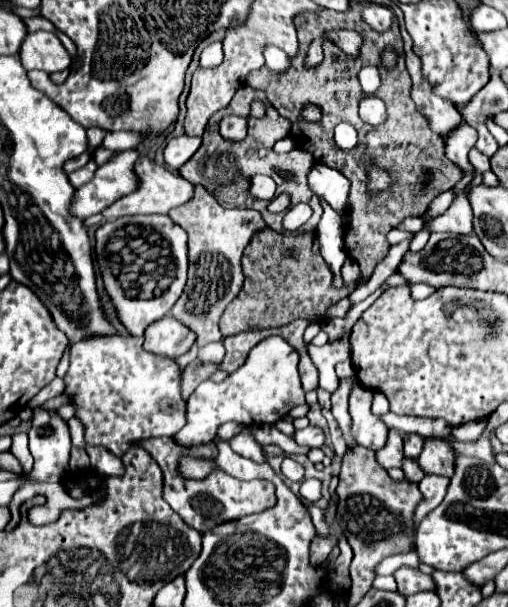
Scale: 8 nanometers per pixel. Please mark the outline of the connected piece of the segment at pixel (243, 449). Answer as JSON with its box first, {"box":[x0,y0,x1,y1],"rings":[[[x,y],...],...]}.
{"box":[230,428,266,464],"rings":[[[244,428],[238,436],[234,436],[230,440],[230,446],[236,454],[244,456],[244,458],[250,458],[250,460],[256,460],[256,464],[264,464],[266,462],[266,456],[262,454],[262,446],[252,438],[250,430]]]}

